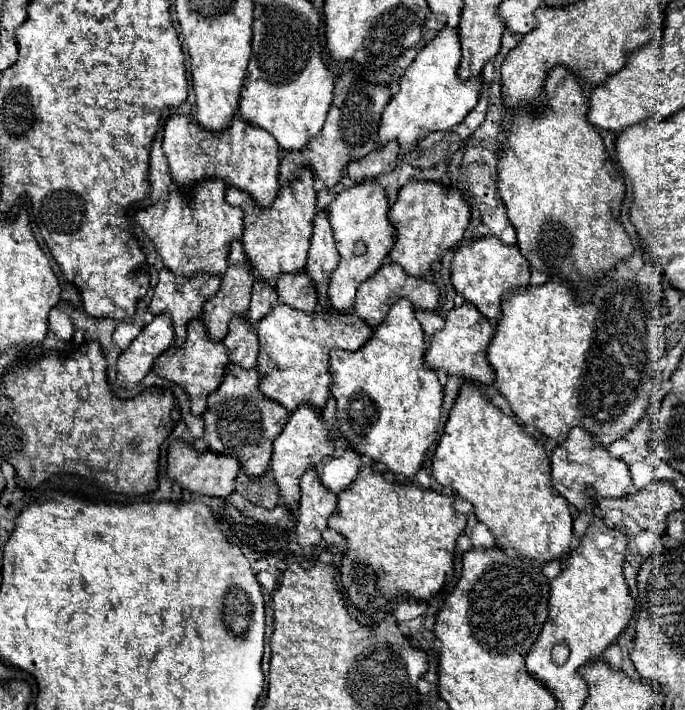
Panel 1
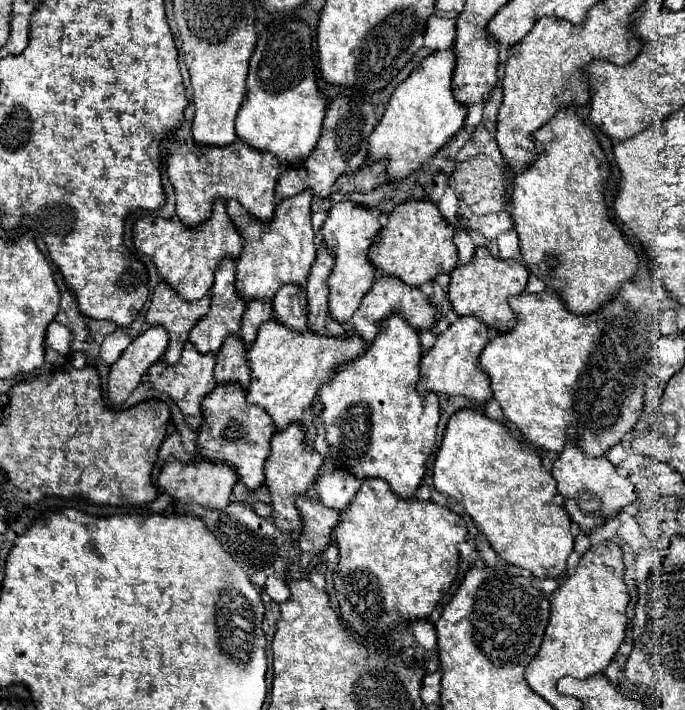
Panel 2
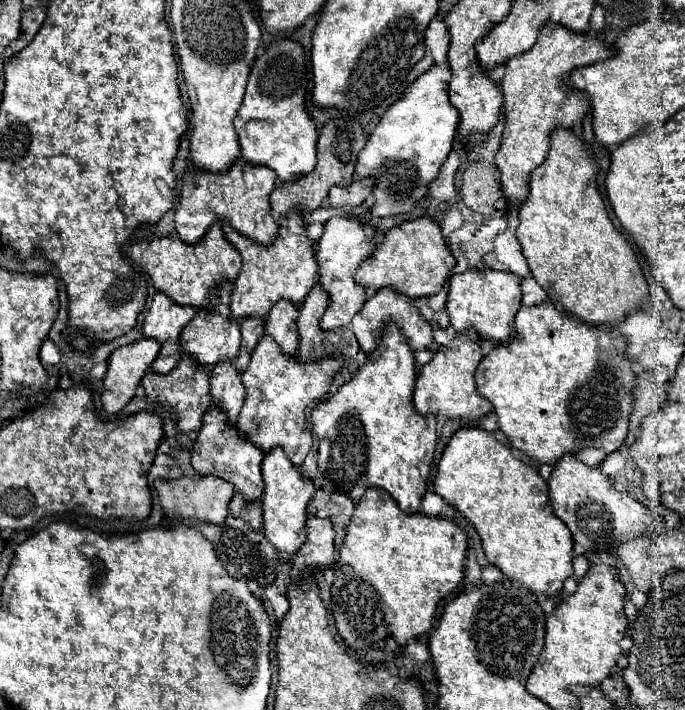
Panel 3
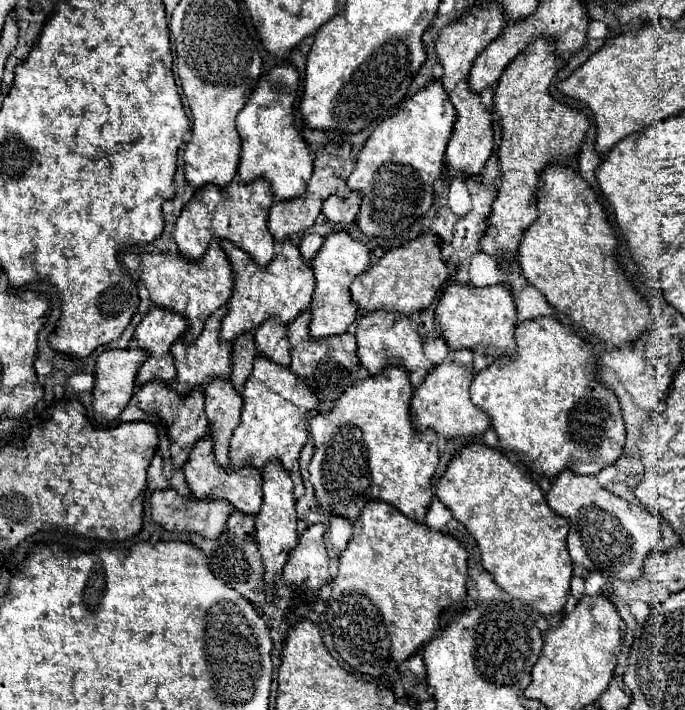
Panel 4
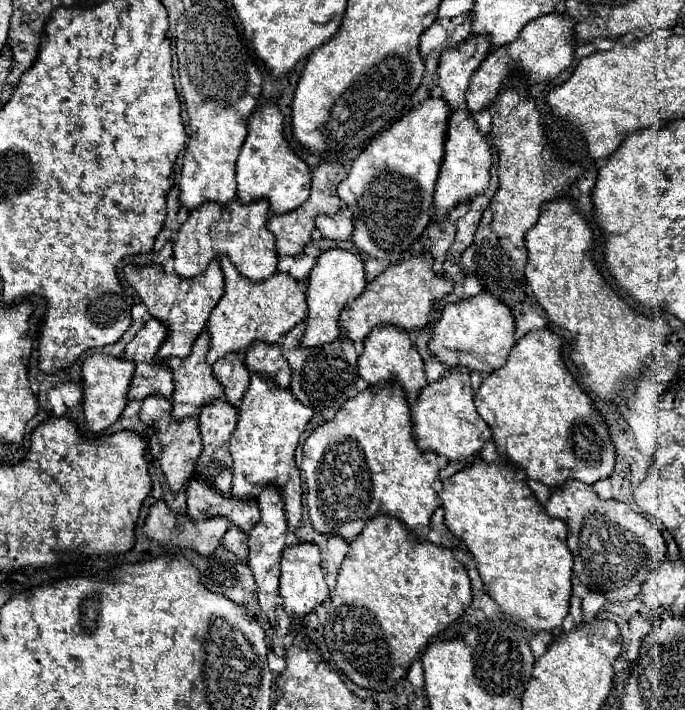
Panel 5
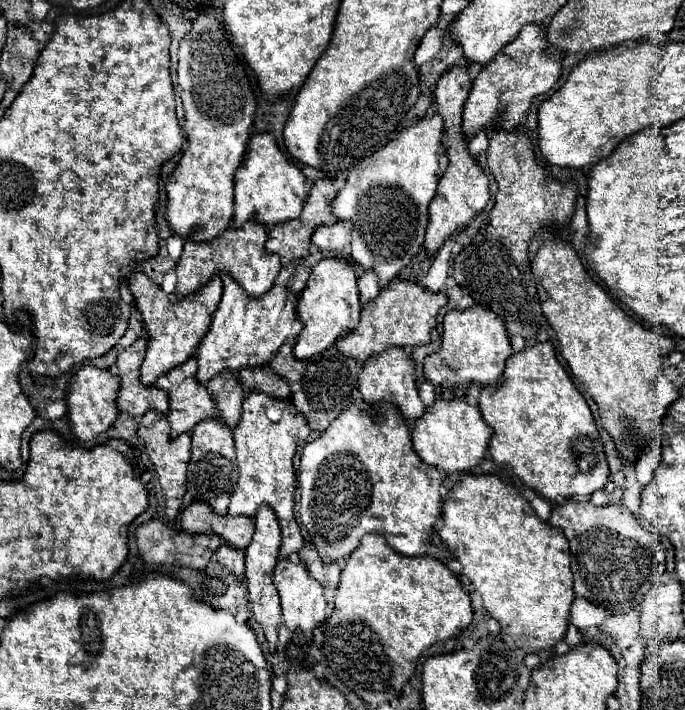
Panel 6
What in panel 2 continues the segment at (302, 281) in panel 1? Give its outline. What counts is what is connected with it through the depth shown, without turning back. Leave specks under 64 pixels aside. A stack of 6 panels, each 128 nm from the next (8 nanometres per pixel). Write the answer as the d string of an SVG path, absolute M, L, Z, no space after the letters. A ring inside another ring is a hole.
M284 284L274 300L274 318L284 326L292 326L296 332L304 332L308 326L308 302L304 286Z

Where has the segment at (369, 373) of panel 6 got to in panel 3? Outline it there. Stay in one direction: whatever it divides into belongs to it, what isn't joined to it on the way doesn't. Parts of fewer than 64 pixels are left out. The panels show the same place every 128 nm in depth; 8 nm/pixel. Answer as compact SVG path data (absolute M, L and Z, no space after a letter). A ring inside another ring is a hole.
M382 288L382 290L378 290L378 292L374 292L374 294L366 300L366 304L362 306L362 310L360 310L360 312L354 316L354 320L352 320L352 332L356 334L358 344L360 344L360 348L362 348L366 354L370 354L370 352L378 346L378 332L382 332L382 328L384 328L386 324L390 324L390 322L398 324L398 328L402 330L402 334L406 336L408 344L410 344L414 350L418 350L418 348L434 348L432 328L430 328L430 324L420 316L418 308L414 306L414 300L412 300L412 298L408 300L408 296L402 296L402 294L396 292L394 288Z

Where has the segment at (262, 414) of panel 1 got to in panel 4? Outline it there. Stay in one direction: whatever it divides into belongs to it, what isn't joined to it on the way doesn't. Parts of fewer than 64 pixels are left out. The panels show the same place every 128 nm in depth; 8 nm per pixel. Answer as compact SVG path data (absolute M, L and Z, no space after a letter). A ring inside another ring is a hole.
M210 436L200 438L194 444L194 450L184 464L184 474L188 480L188 486L196 498L226 498L234 508L238 508L244 514L258 514L262 504L262 474L260 470L252 466L244 466L240 470L224 468L214 458L214 440Z

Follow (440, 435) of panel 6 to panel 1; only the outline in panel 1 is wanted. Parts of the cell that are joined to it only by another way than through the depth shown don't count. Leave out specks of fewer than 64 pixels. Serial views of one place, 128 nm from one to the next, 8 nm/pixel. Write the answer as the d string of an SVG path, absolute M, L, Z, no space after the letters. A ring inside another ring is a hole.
M464 302L462 306L456 306L446 316L446 326L440 332L434 332L428 338L428 352L426 352L426 366L432 370L444 370L448 374L462 376L468 382L474 384L492 384L494 382L494 370L486 358L486 350L490 340L494 338L496 326L484 318L474 304Z

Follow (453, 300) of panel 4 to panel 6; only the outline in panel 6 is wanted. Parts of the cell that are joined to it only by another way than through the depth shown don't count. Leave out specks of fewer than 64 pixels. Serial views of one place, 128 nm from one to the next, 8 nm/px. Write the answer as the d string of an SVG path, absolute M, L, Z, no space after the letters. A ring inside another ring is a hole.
M474 304L466 310L452 310L442 322L440 348L424 360L424 378L430 380L436 390L448 394L458 394L472 382L488 386L502 376L504 364L512 352L506 326L492 310L482 304Z

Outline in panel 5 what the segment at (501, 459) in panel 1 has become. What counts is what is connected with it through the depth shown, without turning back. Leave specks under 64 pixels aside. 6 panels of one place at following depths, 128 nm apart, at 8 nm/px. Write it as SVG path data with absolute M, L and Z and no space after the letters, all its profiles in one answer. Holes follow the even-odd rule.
M476 458L470 466L446 478L438 496L446 512L446 526L454 536L464 540L468 550L474 554L478 564L476 568L502 612L524 622L524 626L532 632L560 630L562 620L568 614L572 594L572 554L566 546L568 528L564 520L550 518L528 484L524 480L516 480L516 474L508 464L484 462L482 458Z

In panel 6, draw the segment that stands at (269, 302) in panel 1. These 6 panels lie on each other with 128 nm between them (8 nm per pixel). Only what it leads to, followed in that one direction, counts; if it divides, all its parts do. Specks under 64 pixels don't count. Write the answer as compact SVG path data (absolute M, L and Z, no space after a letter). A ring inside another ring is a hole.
M220 372L218 376L214 376L212 380L208 380L206 384L216 400L216 406L220 410L220 420L224 420L230 428L236 426L236 422L240 420L242 414L242 400L246 396L238 372Z

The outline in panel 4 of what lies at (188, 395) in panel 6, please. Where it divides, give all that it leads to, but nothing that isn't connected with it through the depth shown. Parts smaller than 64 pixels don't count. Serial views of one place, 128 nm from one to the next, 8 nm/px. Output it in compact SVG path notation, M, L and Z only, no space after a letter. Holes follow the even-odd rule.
M222 306L218 308L216 312L212 312L212 316L206 320L206 326L202 330L202 334L192 342L192 344L184 344L184 336L180 336L170 352L174 356L174 364L176 364L176 390L186 396L190 390L194 390L196 386L206 386L210 380L214 378L228 378L230 372L232 372L232 342L228 344L222 344L220 340L220 324L222 324L222 318L228 314L228 306Z

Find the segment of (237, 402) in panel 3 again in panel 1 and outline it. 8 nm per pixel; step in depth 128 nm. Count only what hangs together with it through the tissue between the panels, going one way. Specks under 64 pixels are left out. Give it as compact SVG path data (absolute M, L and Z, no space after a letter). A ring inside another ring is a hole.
M244 316L232 318L232 324L228 326L228 336L224 338L224 346L228 348L230 362L240 364L244 368L256 366L260 342L254 326Z

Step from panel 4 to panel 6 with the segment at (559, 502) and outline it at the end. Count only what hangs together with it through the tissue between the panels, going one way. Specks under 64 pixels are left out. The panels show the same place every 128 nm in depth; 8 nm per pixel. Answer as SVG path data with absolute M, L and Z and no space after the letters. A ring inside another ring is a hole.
M572 498L564 504L556 504L548 522L554 528L564 530L570 542L574 592L594 604L600 604L610 614L616 614L616 604L620 604L618 614L636 608L644 598L644 592L648 592L648 588L652 588L652 584L656 584L664 574L666 550L658 538L646 532L638 524L636 516L624 506L594 506L588 500Z

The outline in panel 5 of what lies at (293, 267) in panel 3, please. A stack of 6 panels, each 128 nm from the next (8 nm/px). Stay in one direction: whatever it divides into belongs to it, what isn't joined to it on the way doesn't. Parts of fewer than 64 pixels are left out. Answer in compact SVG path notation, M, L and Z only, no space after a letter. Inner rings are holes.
M220 256L222 272L226 276L224 296L218 306L210 314L208 330L210 330L210 350L208 362L224 358L228 352L244 352L254 338L264 342L278 342L290 328L300 324L306 316L306 282L292 278L286 272L274 272L270 278L262 282L252 282L244 278L228 256Z

